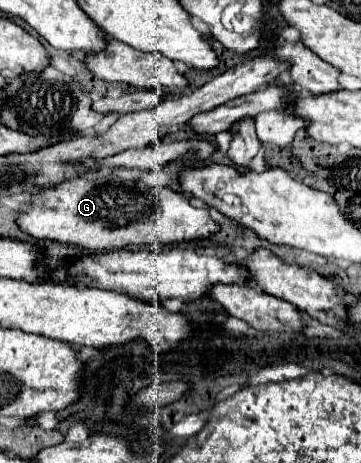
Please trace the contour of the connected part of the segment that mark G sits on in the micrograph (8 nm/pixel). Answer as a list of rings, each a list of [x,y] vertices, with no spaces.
[[[115,174],[107,178],[109,180],[87,180],[85,176],[77,176],[53,188],[37,188],[29,208],[17,214],[17,226],[35,240],[75,244],[91,252],[123,250],[143,244],[163,250],[167,244],[203,240],[221,230],[207,210],[193,208],[189,200],[173,188],[147,186],[139,180],[121,182]]]

